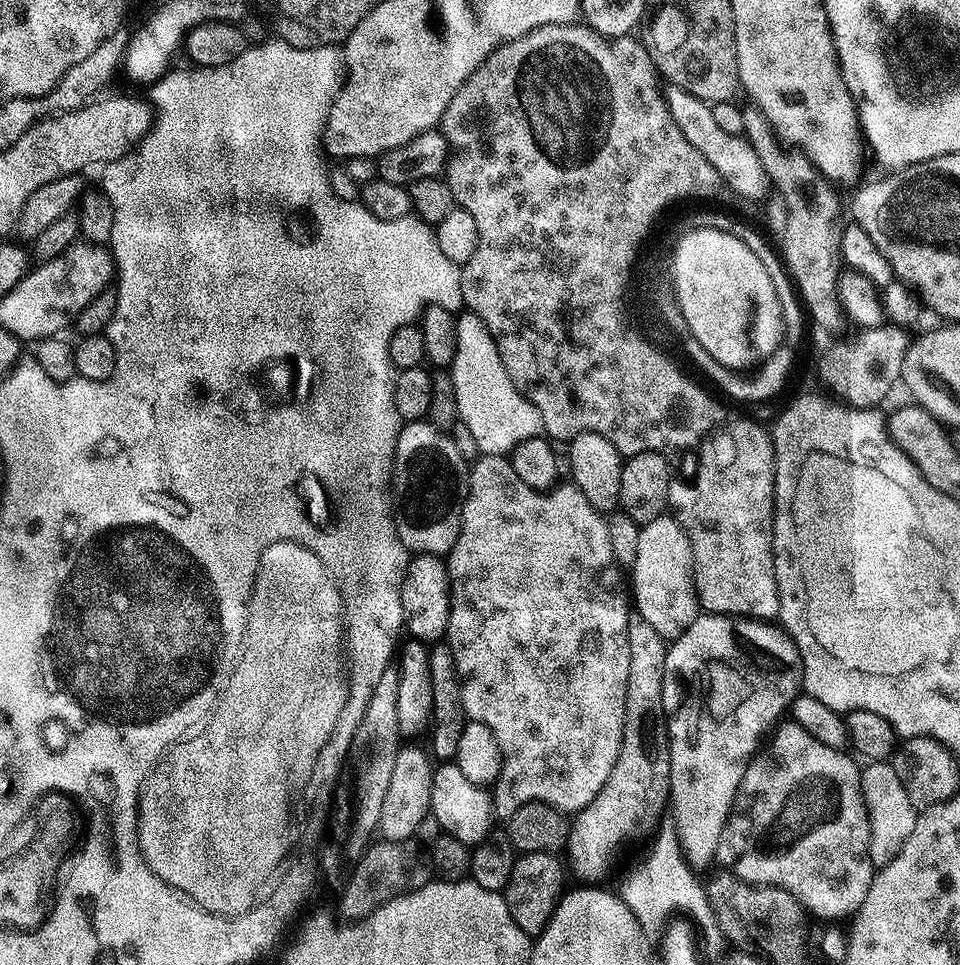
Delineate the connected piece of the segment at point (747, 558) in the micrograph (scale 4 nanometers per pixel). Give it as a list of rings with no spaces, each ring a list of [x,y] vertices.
[[[736,420],[733,424],[725,423],[700,445],[698,455],[700,455],[700,465],[696,468],[696,481],[693,484],[672,483],[668,503],[676,521],[684,527],[692,543],[692,553],[696,559],[696,597],[700,600],[701,609],[714,616],[775,621],[780,614],[778,582],[774,578],[774,558],[772,557],[772,515],[776,512],[776,455],[769,429],[755,424],[752,420]]]

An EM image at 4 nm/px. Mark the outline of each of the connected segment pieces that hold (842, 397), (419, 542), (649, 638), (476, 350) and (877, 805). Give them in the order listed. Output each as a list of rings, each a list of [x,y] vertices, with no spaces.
[[[887,322],[878,328],[866,328],[848,336],[845,340],[836,340],[820,356],[816,368],[820,371],[820,380],[833,392],[837,401],[843,402],[849,408],[876,408],[892,392],[892,376],[901,375],[904,359],[908,353],[910,336],[903,328]]]
[[[427,419],[405,423],[398,434],[396,457],[393,458],[391,491],[394,493],[394,515],[396,533],[407,546],[409,553],[425,552],[431,556],[443,557],[452,551],[460,533],[462,506],[468,493],[469,461],[458,454],[458,446],[453,437],[448,437],[445,429],[436,427]]]
[[[636,626],[629,629],[630,644],[630,678],[628,679],[628,698],[626,708],[626,718],[624,719],[624,737],[622,738],[622,750],[618,754],[618,762],[614,766],[614,770],[610,770],[610,778],[606,778],[606,786],[602,786],[602,790],[598,790],[598,798],[594,798],[594,802],[587,804],[583,810],[575,813],[574,819],[571,821],[568,834],[567,855],[572,855],[572,868],[581,876],[584,882],[600,882],[604,875],[608,872],[608,862],[610,860],[609,853],[615,848],[623,836],[632,836],[635,832],[644,832],[647,828],[655,829],[657,827],[660,815],[667,809],[670,804],[670,793],[672,783],[670,782],[670,746],[668,745],[668,718],[664,714],[662,706],[662,678],[664,677],[664,663],[666,662],[666,654],[668,653],[666,641],[658,634],[658,630],[647,626]]]
[[[461,315],[456,322],[456,353],[450,365],[454,390],[458,398],[458,420],[468,427],[467,435],[481,444],[510,444],[514,447],[526,438],[541,435],[540,415],[510,382],[510,374],[502,366],[492,335],[484,329],[482,318]]]
[[[874,760],[865,763],[860,770],[860,789],[870,822],[870,862],[873,869],[885,868],[893,858],[906,846],[906,838],[914,831],[914,822],[918,810],[910,797],[906,795],[906,786],[898,778],[898,770],[890,762]]]

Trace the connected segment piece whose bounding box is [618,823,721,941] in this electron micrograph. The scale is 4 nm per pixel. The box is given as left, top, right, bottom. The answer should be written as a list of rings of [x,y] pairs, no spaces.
[[[671,823],[663,824],[659,825],[655,833],[657,834],[656,841],[653,842],[648,857],[621,882],[618,895],[624,901],[624,905],[634,914],[634,918],[638,918],[644,932],[649,934],[660,932],[667,926],[668,919],[675,912],[689,912],[693,922],[700,927],[701,937],[704,935],[708,940],[719,941],[720,928],[708,905],[704,884],[696,877],[699,875],[684,856],[676,828]]]

